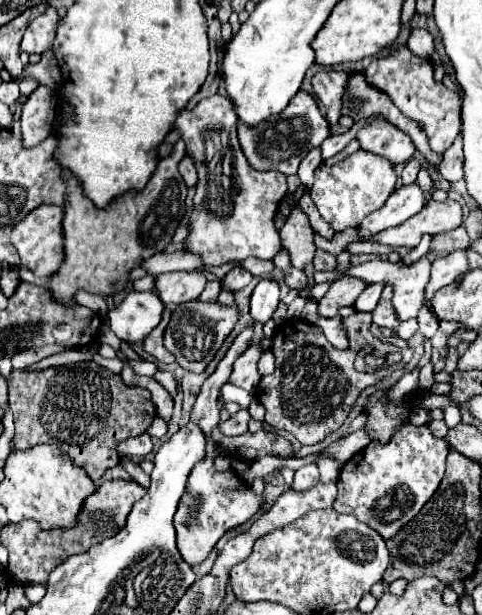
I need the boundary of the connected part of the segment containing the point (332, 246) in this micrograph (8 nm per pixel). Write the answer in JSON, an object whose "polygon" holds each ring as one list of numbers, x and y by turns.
{"polygon":[[347,228,345,232,339,232,335,234,331,240,325,240,323,236,315,234,315,246,321,248,321,250,327,250,331,254,339,254,345,250,347,244,351,242,357,242,357,228]]}

